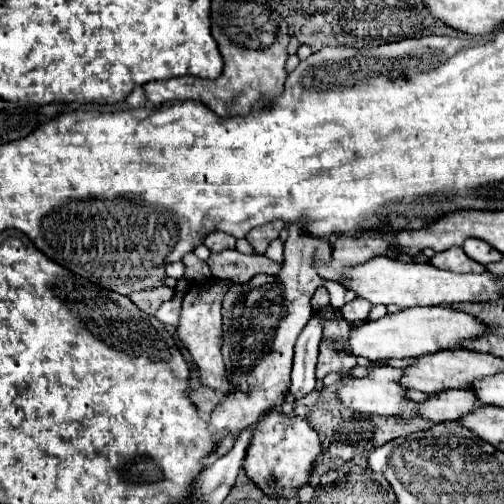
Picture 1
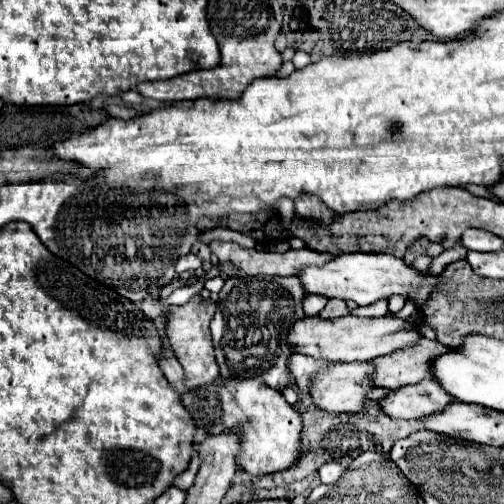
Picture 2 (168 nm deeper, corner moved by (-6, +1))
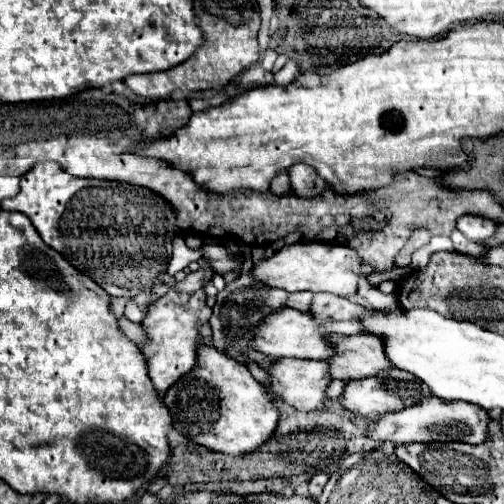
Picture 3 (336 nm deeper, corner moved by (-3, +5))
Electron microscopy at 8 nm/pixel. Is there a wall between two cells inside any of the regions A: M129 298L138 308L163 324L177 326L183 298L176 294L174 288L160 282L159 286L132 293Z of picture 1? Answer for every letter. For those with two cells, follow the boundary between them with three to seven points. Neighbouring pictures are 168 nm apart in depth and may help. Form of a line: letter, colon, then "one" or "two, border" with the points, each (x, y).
A: two, border (176, 295), (166, 300), (153, 315)

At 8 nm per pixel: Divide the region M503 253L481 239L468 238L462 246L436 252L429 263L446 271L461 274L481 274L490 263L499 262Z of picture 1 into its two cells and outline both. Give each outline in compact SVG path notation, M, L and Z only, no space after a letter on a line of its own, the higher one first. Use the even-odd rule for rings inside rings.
M476 238L466 239L464 244L462 244L462 250L465 251L466 255L469 255L470 259L473 259L481 265L499 262L503 256L503 253L494 249L486 241L481 241L481 239Z
M454 246L446 251L436 252L434 257L431 257L429 263L446 271L461 273L461 274L481 274L487 270L487 265L481 265L470 259L462 250L462 246Z

